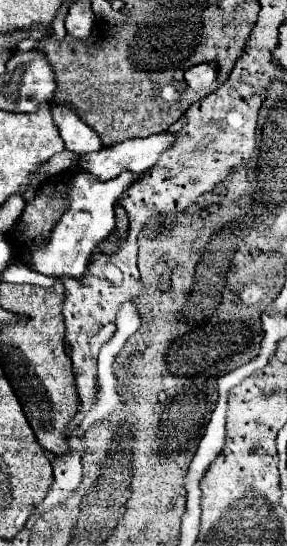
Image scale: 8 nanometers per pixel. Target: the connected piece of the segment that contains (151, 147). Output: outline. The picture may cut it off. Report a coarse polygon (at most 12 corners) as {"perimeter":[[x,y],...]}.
{"perimeter":[[174,133],[130,139],[80,157],[102,181],[142,175],[176,141]]}

